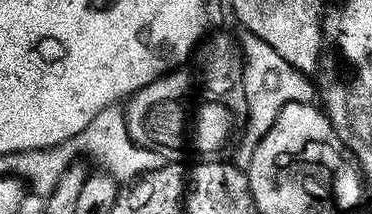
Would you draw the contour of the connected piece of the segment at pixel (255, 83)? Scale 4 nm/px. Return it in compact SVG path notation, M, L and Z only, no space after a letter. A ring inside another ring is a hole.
M250 34L238 37L239 47L243 49L243 85L245 86L245 102L247 103L247 126L243 130L241 139L234 149L234 163L245 166L253 158L253 150L269 134L273 122L281 114L287 104L310 104L316 99L317 88L310 84L304 73L297 71L269 42L261 42L261 38ZM239 148L239 149L238 149Z

